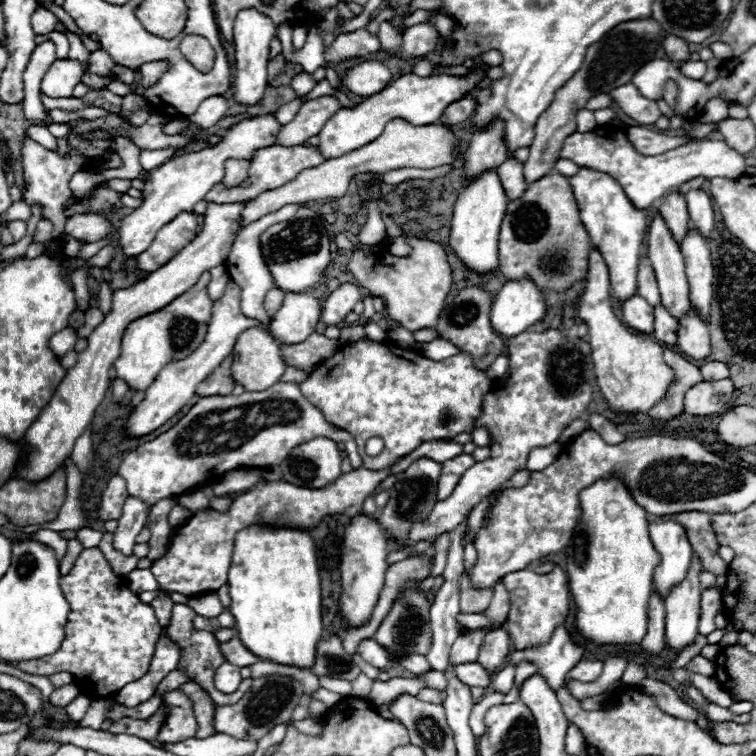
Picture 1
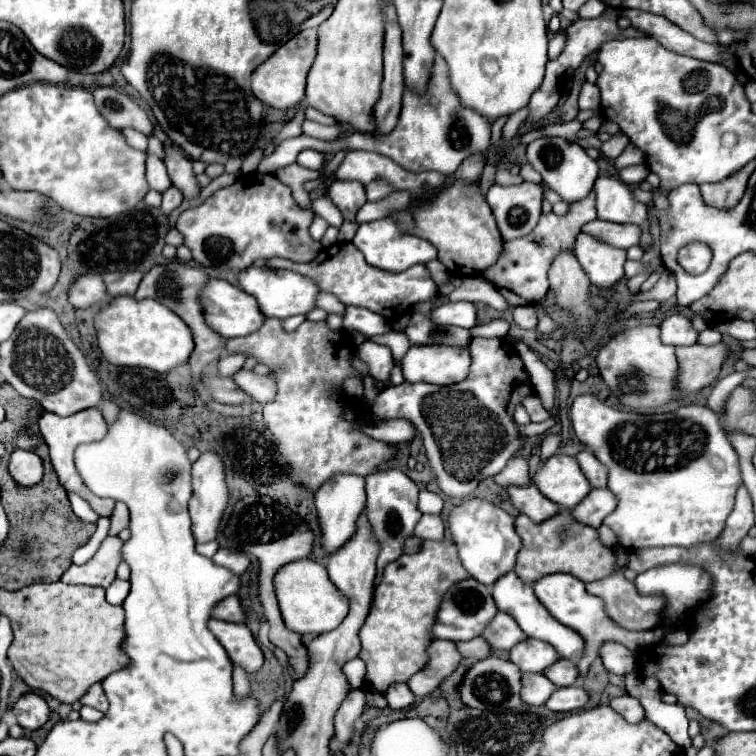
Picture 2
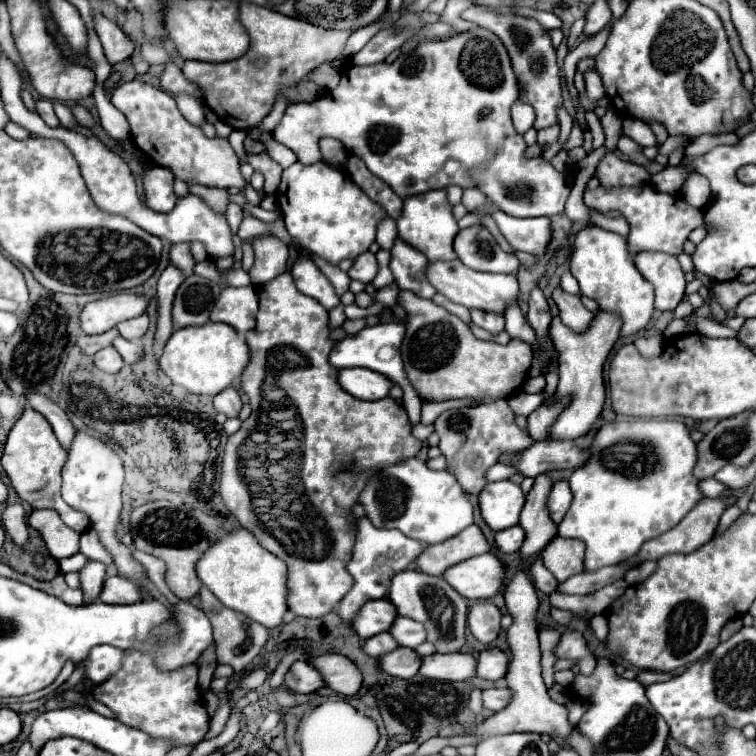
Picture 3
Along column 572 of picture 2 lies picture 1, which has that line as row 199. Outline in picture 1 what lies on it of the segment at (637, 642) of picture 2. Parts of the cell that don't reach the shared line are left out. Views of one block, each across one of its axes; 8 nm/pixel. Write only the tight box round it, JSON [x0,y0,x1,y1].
[570,168,650,302]

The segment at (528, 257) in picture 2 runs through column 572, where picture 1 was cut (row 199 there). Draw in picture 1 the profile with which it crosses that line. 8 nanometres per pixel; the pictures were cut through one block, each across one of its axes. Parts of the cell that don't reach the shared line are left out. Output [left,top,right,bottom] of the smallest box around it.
[206,146,324,204]

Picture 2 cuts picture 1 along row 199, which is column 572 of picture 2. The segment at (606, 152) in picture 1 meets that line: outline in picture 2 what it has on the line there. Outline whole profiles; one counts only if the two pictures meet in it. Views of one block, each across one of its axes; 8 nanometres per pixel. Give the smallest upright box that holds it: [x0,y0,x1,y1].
[492,572,584,660]

